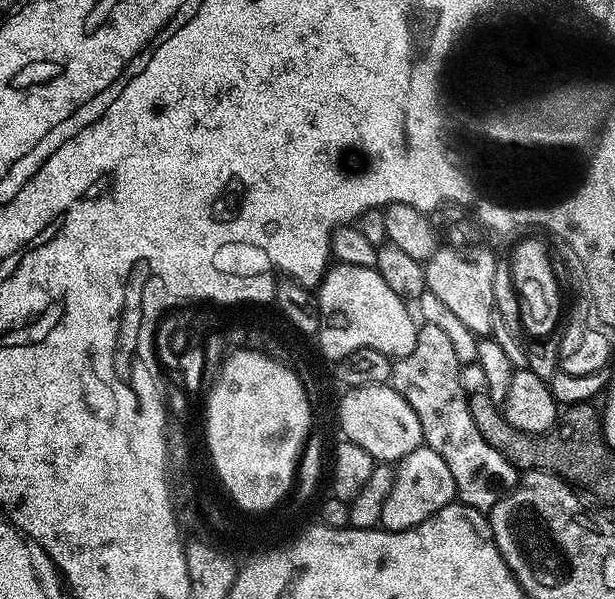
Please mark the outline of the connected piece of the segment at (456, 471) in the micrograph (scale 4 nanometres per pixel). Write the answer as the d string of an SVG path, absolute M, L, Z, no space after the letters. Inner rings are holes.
M422 323L411 354L393 360L391 387L415 410L424 447L435 450L447 462L447 470L455 478L456 499L472 508L488 510L517 487L519 470L495 446L483 442L483 434L471 419L469 397L459 383L461 365L444 330Z

